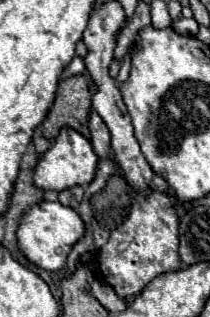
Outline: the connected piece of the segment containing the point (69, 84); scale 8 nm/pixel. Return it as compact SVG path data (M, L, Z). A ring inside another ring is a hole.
M84 75L64 79L58 83L56 99L38 129L48 141L56 139L62 127L72 127L84 137L90 137L88 131L90 107L92 107L92 93L88 79Z

